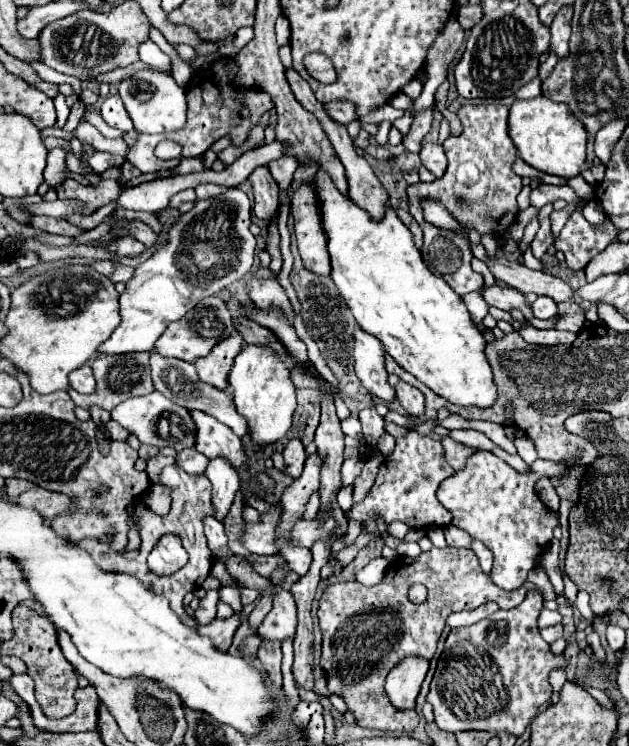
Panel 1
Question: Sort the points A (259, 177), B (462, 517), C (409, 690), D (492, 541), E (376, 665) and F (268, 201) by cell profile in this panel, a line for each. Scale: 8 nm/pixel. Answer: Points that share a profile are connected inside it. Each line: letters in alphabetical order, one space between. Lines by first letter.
A F
B D
C
E

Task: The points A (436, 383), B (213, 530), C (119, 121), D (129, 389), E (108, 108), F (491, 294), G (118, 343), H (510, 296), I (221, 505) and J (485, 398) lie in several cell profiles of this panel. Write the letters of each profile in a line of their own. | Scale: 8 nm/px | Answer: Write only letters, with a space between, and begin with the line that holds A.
A J
B
C E
D
F H
G
I

